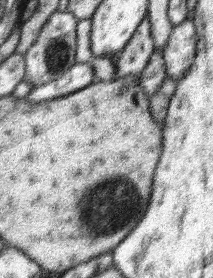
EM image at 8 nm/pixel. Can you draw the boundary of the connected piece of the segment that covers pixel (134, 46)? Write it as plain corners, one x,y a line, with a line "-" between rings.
146,16
141,21
141,26
137,27
125,49
118,56
115,63
115,77
123,78
128,75
135,75
140,79
144,68
148,65
151,55
156,50
152,36
152,27
150,19

